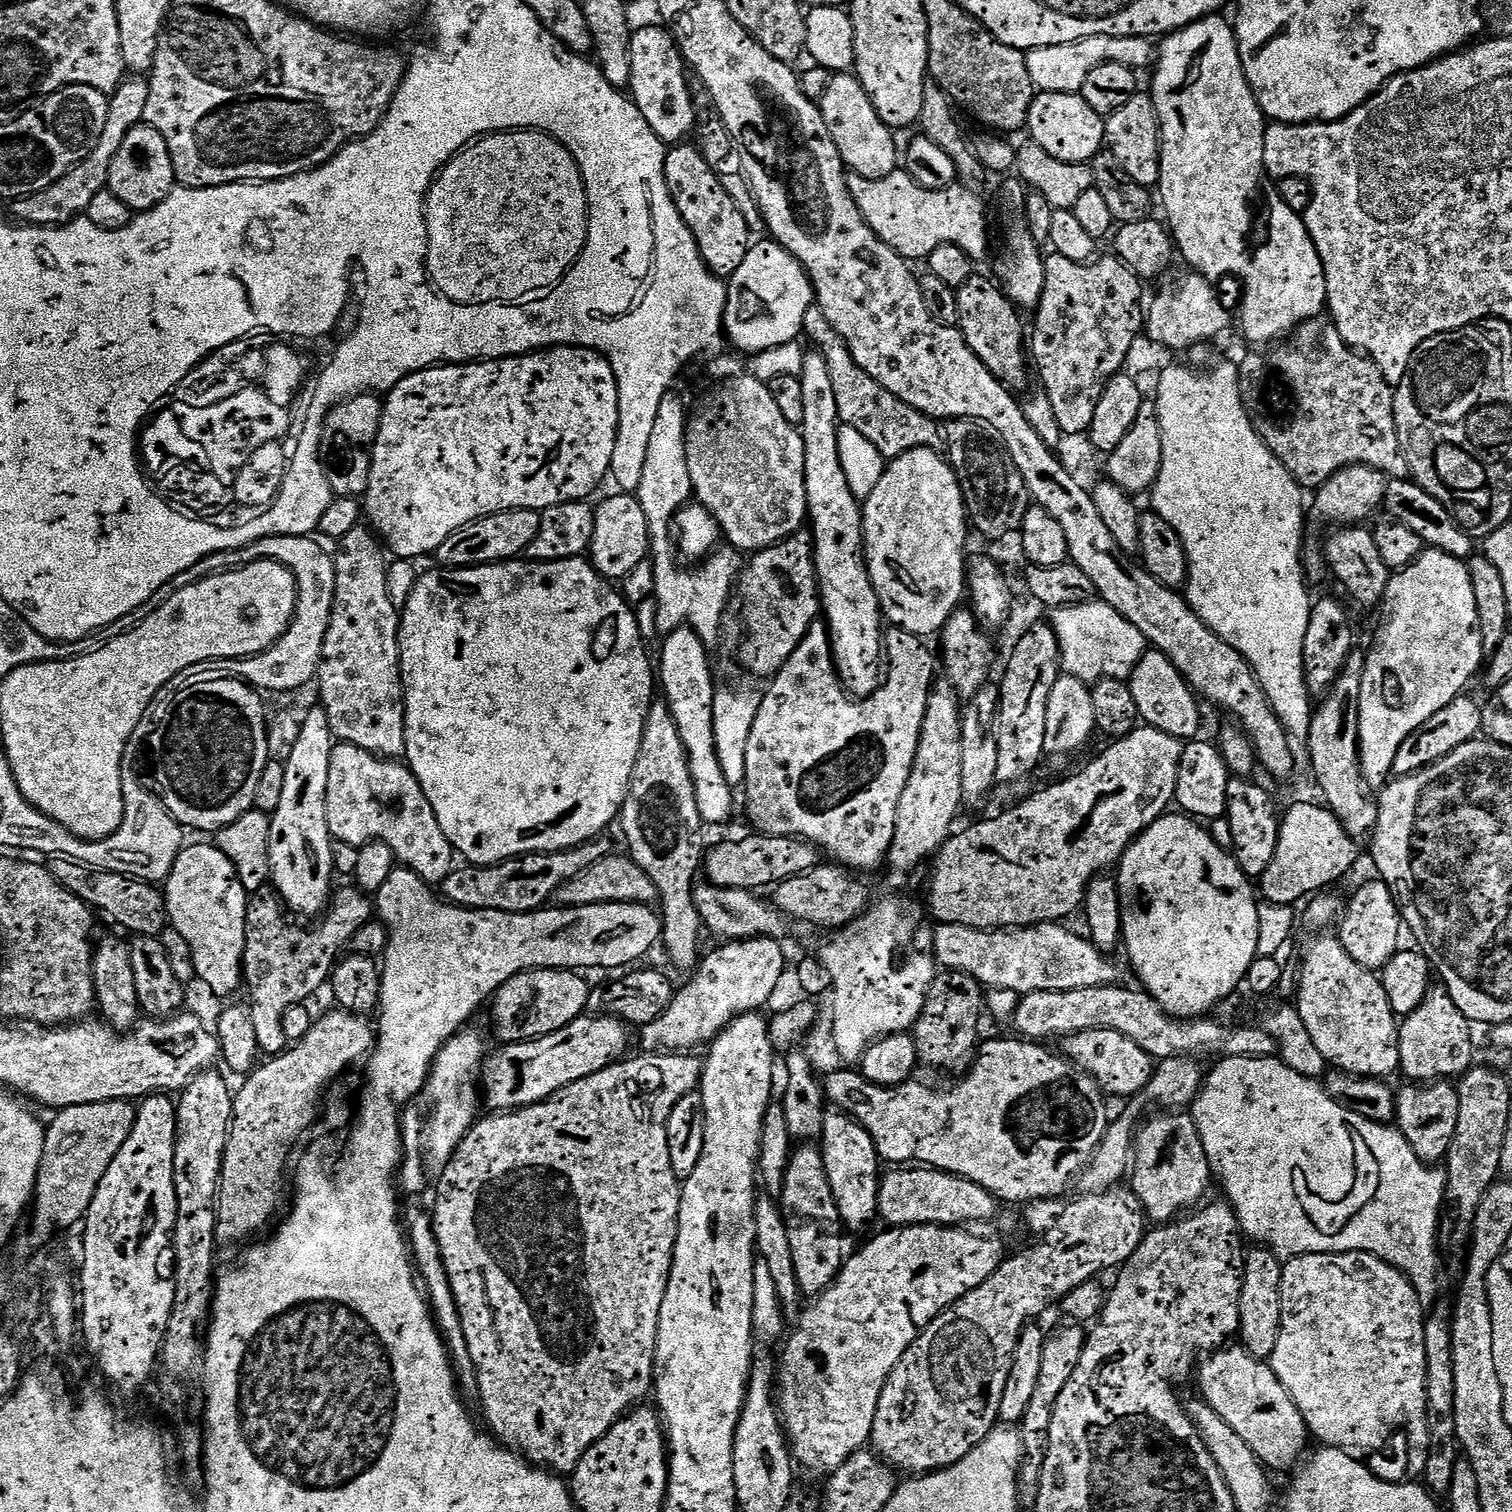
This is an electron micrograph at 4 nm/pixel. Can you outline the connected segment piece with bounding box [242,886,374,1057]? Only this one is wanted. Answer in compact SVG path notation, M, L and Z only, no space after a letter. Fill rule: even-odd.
M268 886L253 893L245 905L242 980L245 991L248 990L248 996L252 1002L252 1004L249 1002L248 1009L251 1014L251 1022L254 1025L254 1032L260 1043L260 1052L269 1057L280 1055L289 1043L285 1031L282 1030L282 1018L285 1016L286 1010L292 1005L305 1003L323 984L325 987L341 955L341 953L339 954L340 948L346 948L351 943L352 936L364 924L368 923L374 914L371 899L354 886L349 886L349 888L344 888L341 891L339 889L333 895L326 913L318 922L321 923L314 930L306 931L287 922L283 911L285 912L283 903L275 891Z

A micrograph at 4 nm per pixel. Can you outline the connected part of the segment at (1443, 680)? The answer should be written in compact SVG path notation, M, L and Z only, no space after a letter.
M1428 548L1414 563L1389 575L1383 608L1384 625L1372 640L1372 649L1364 660L1364 673L1360 676L1360 692L1358 688L1354 696L1358 772L1369 785L1379 785L1392 776L1398 746L1402 746L1402 742L1406 742L1406 738L1410 738L1410 734L1414 734L1414 730L1426 722L1426 718L1438 714L1442 706L1454 702L1454 698L1467 689L1464 687L1471 682L1486 653L1484 637L1478 627L1480 619L1467 563L1450 554Z

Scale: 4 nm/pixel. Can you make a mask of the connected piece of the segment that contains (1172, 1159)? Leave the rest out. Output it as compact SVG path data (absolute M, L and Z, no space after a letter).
M1164 1110L1156 1115L1160 1116L1150 1117L1141 1128L1139 1125L1135 1133L1134 1155L1130 1160L1130 1191L1140 1199L1140 1206L1149 1221L1171 1222L1181 1214L1195 1209L1205 1199L1203 1196L1208 1188L1208 1180L1210 1184L1210 1169L1206 1152L1202 1150L1202 1138L1191 1115L1180 1110Z

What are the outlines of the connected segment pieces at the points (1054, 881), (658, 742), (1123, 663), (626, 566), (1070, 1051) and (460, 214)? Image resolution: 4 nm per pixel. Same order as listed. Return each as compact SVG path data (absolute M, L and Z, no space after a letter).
M1136 726L1128 736L1113 739L1101 756L1096 756L1081 772L1028 796L1017 808L1004 812L1001 816L992 816L981 824L972 824L964 828L960 833L949 835L948 840L940 847L934 857L932 868L932 881L928 884L928 908L932 911L933 921L941 924L961 924L971 928L1028 928L1032 924L1051 924L1063 921L1063 916L1068 916L1072 911L1079 909L1084 902L1084 892L1088 889L1091 880L1097 876L1107 873L1108 867L1119 865L1124 857L1124 852L1132 845L1132 841L1148 827L1149 824L1159 820L1161 816L1169 811L1176 794L1176 774L1180 765L1181 741L1175 740L1170 734L1166 734L1157 728L1147 726Z
M663 700L653 701L648 711L646 725L643 727L642 744L635 759L634 773L628 787L627 798L621 808L618 820L626 838L627 853L632 861L645 871L646 876L654 882L658 897L661 917L662 948L668 951L668 960L676 968L681 968L684 974L691 973L702 959L700 952L700 932L703 924L697 908L692 900L694 878L704 862L706 843L702 836L704 823L698 814L697 799L694 798L692 776L689 773L687 756L681 739L678 738L677 727L669 712L668 704Z
M1103 602L1075 604L1069 608L1051 609L1050 627L1056 632L1060 653L1059 667L1067 675L1085 682L1097 682L1108 677L1127 678L1132 667L1144 657L1144 636L1118 610Z
M632 494L615 495L595 505L590 563L605 580L623 582L635 567L649 559L650 541L648 523L640 501Z
M1086 1030L1073 1036L1063 1037L1063 1055L1071 1060L1077 1068L1082 1069L1092 1081L1100 1087L1105 1097L1132 1096L1143 1091L1152 1077L1154 1061L1126 1034L1114 1030Z
M509 126L506 130L485 130L483 134L468 136L467 140L456 143L452 155L438 158L431 182L432 184L426 186L426 191L422 194L422 206L414 214L414 219L420 227L418 233L422 250L420 277L423 285L431 288L434 298L445 304L478 306L479 308L532 308L536 300L544 300L544 295L555 288L556 283L571 270L580 256L580 251L584 248L588 211L588 199L584 194L584 179L580 177L580 168L577 167L575 158L548 132L537 128Z

